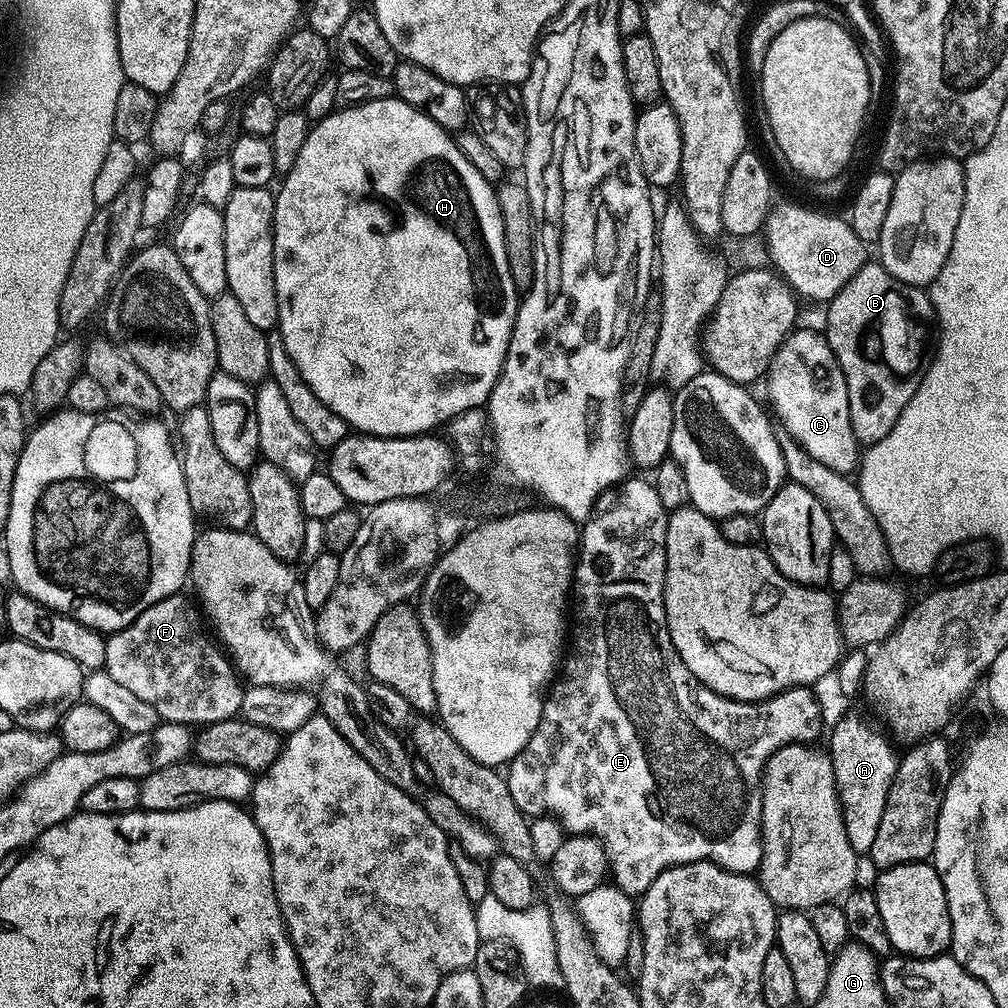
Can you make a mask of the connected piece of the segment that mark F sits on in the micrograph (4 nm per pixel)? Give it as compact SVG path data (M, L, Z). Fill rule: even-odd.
M168 596L138 614L130 626L111 633L104 668L114 682L154 706L161 721L203 726L231 720L240 711L245 685L233 661L200 629L197 605L182 597Z

